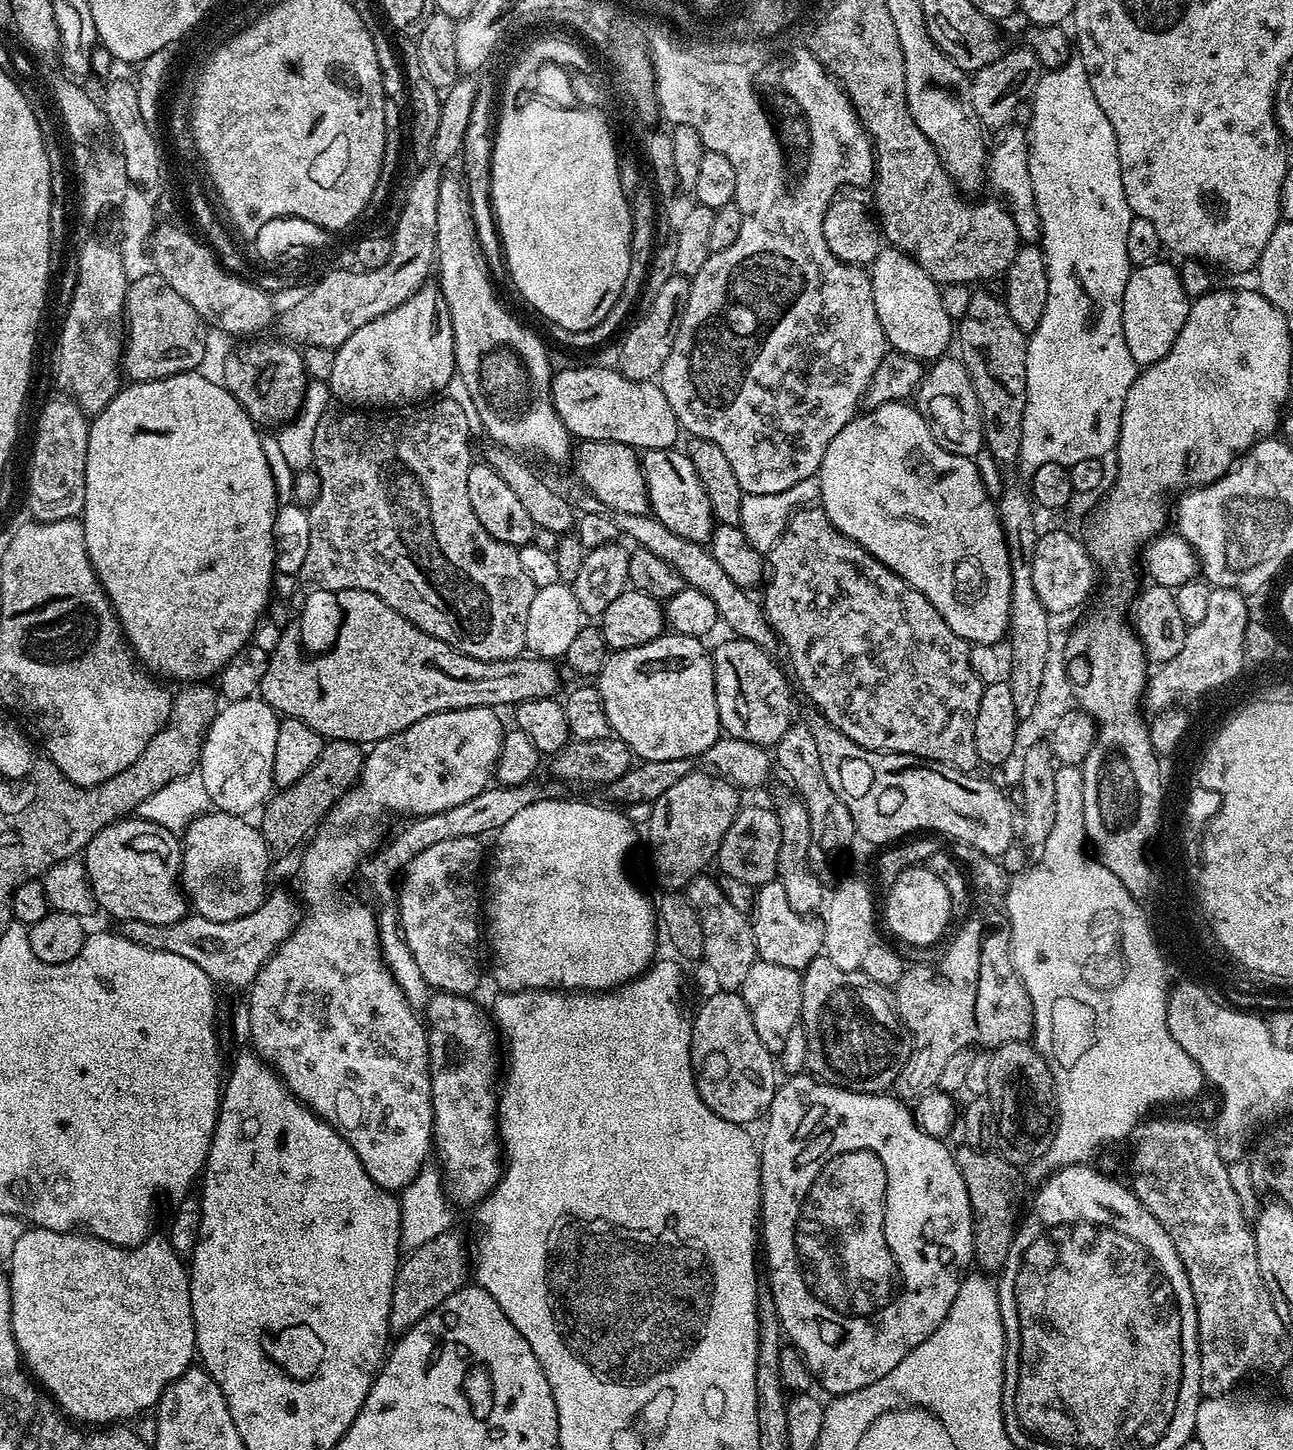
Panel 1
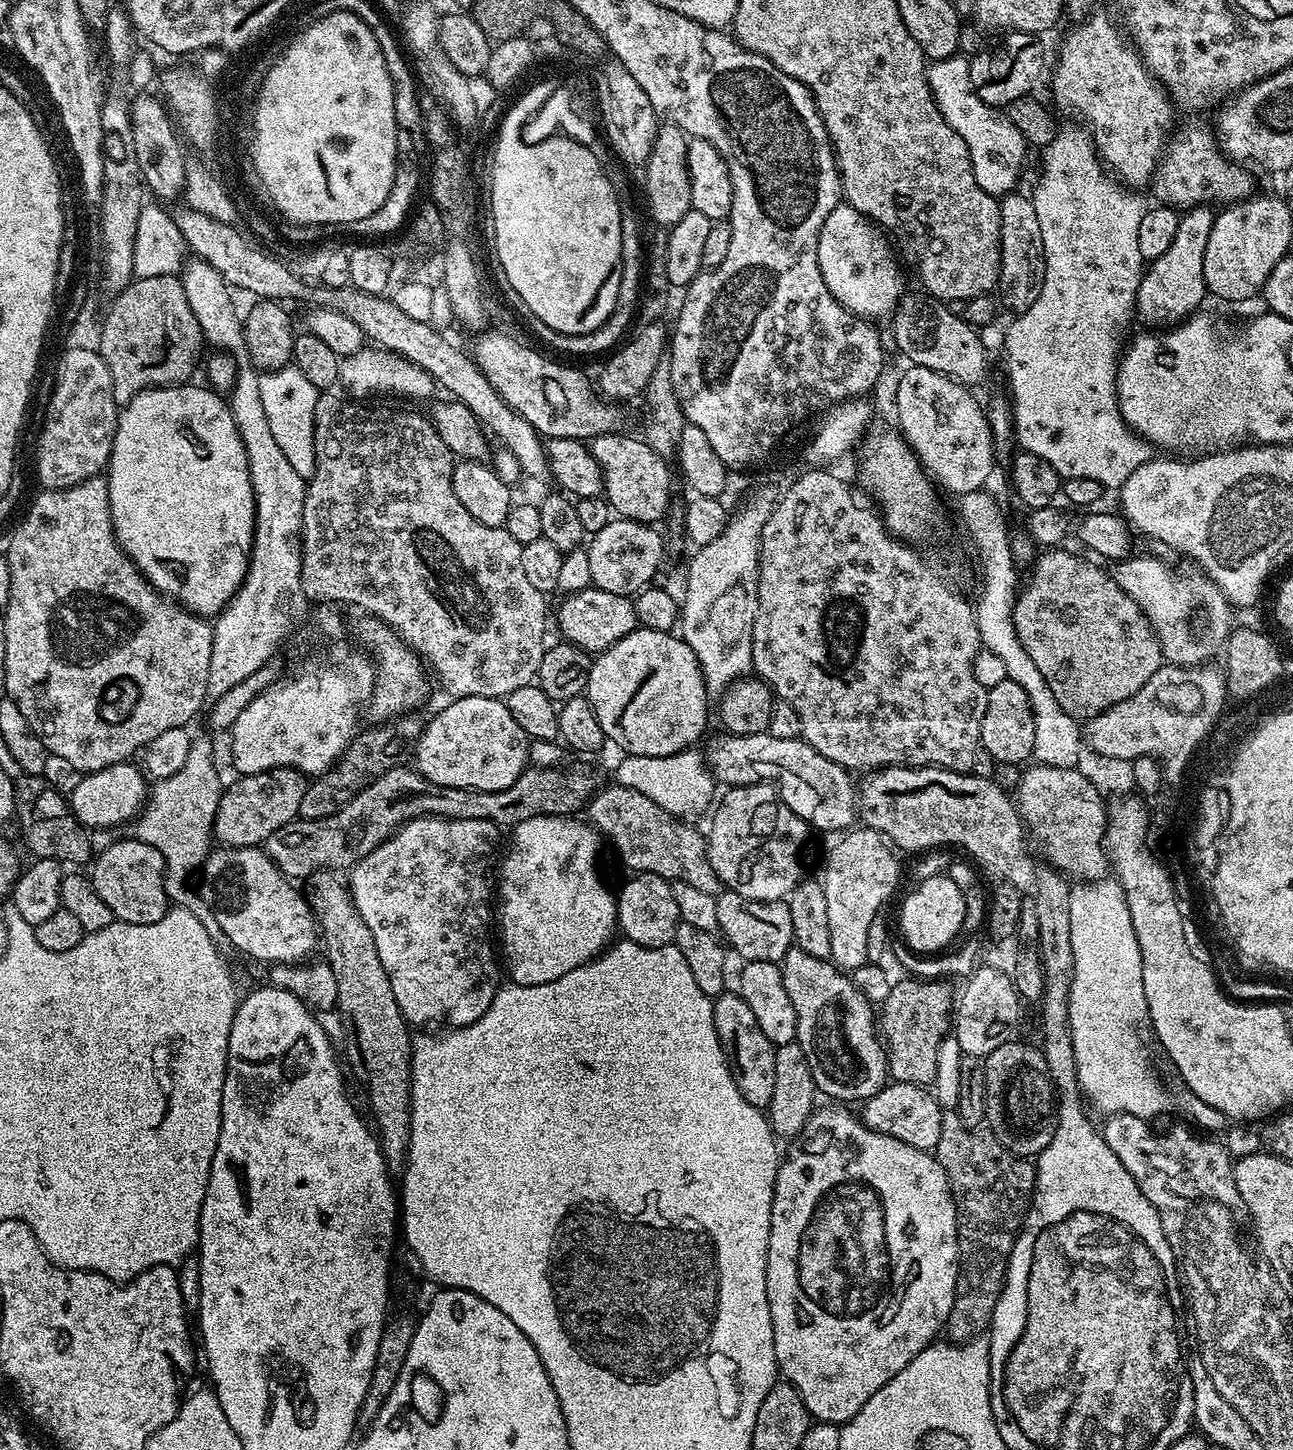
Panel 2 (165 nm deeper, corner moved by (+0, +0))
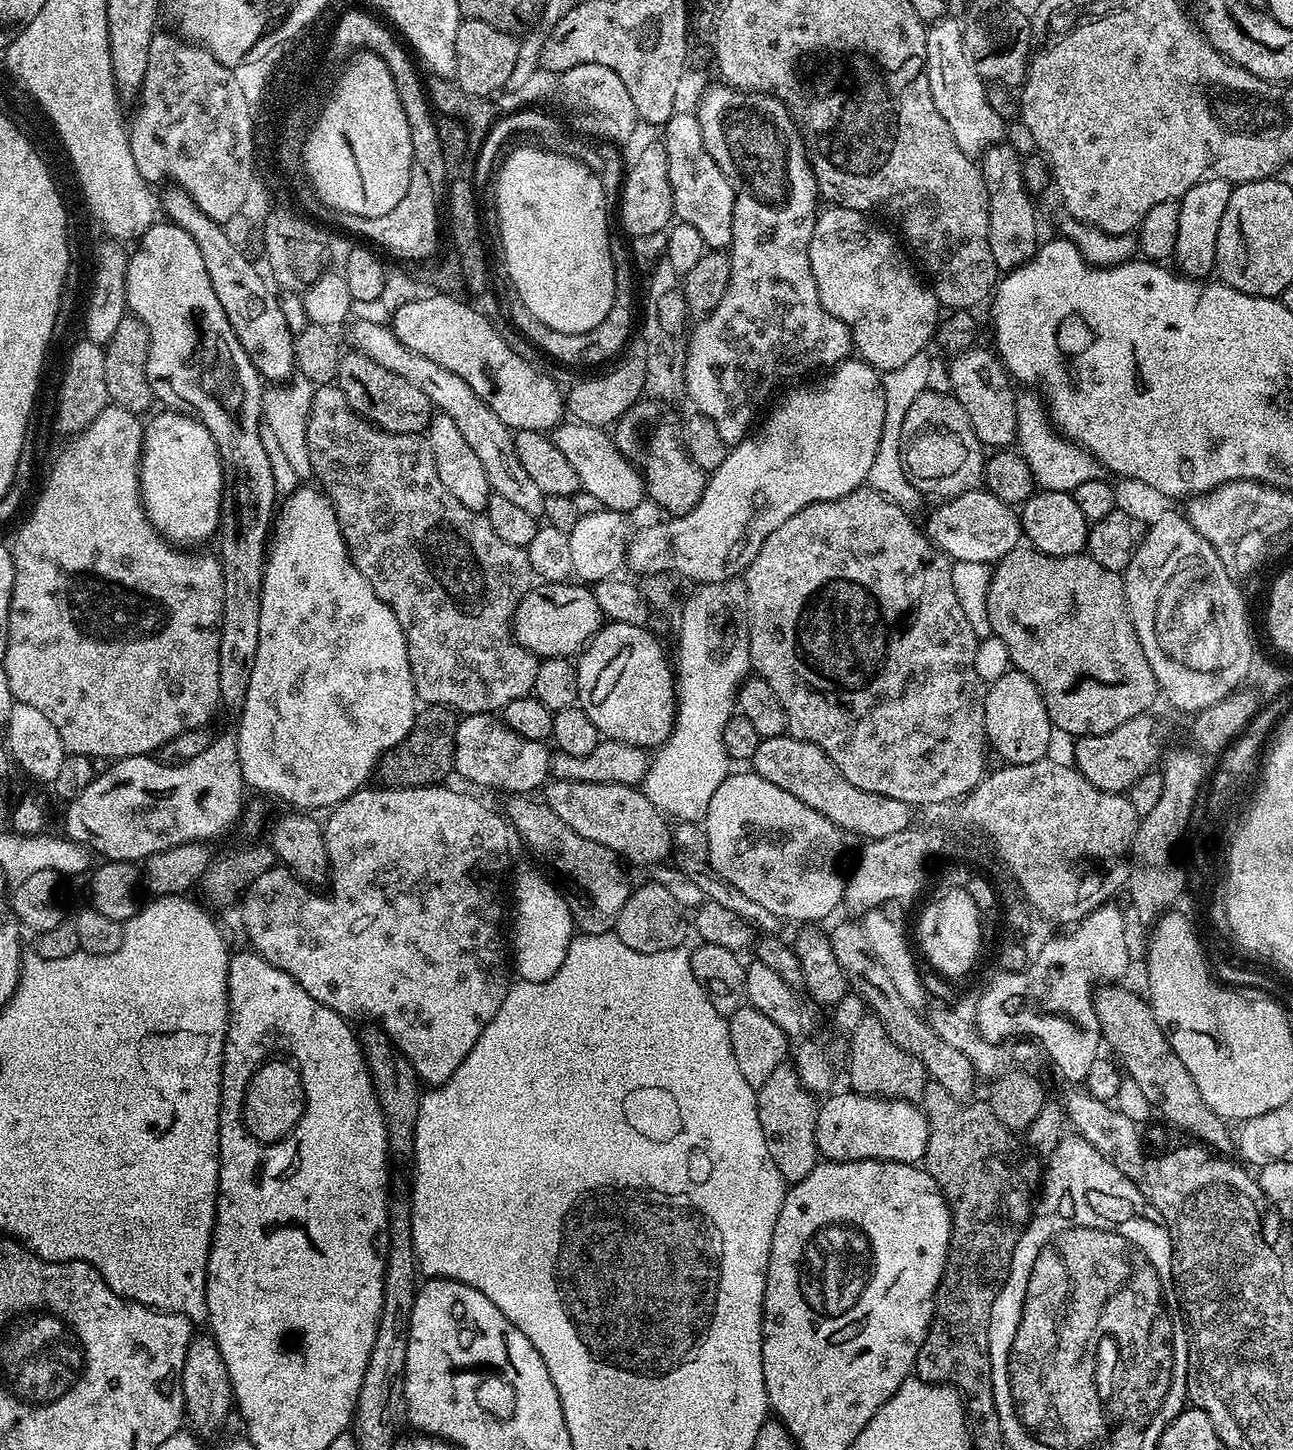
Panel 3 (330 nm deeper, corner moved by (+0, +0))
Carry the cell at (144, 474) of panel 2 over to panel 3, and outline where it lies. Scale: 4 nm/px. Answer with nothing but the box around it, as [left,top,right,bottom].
[140,410,224,550]

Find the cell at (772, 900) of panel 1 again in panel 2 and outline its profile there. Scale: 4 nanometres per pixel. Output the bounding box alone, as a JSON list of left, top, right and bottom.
[716,890,794,964]

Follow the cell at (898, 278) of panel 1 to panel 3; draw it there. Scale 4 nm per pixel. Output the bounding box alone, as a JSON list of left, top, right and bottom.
[948,346,1017,450]

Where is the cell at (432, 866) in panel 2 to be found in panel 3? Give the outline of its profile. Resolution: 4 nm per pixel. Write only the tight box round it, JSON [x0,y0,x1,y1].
[238,786,512,1086]

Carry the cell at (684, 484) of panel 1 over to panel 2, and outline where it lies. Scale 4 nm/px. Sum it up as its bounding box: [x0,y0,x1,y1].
[590,431,672,525]

